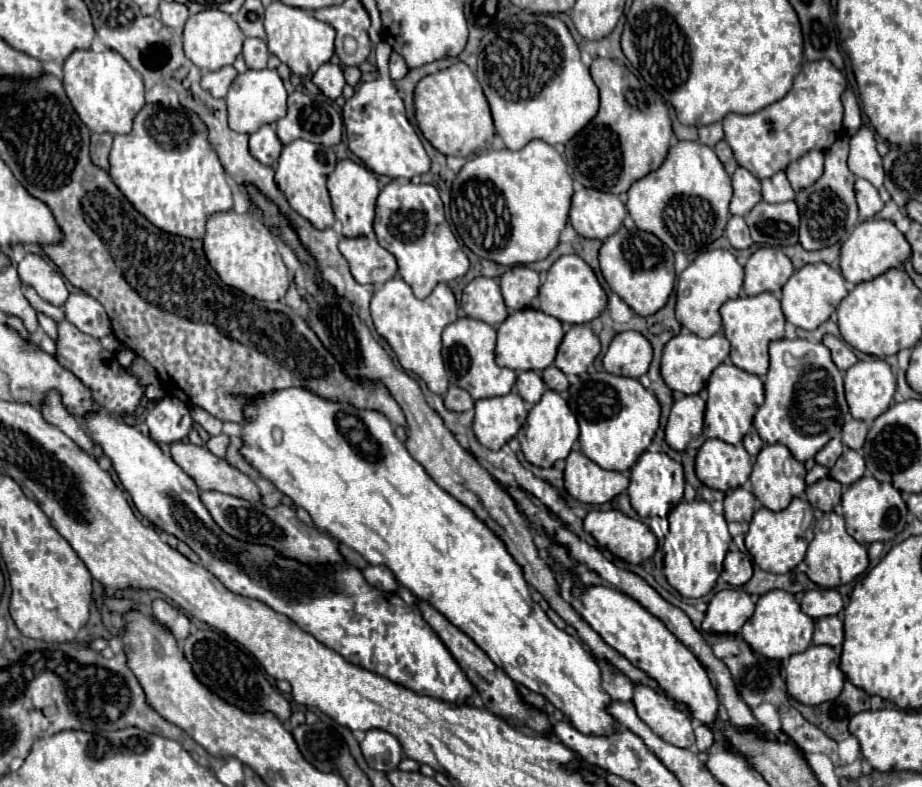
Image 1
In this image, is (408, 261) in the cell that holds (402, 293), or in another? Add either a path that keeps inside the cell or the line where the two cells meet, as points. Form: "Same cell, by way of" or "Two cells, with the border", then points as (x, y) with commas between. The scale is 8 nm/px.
Two cells, with the border (398, 274), (412, 288), (414, 296), (419, 299), (427, 298), (438, 284), (448, 283)

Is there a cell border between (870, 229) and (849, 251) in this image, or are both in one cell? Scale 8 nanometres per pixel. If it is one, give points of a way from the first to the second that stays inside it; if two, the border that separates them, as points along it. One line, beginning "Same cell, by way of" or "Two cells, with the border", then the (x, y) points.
Same cell, by way of (867, 240), (853, 244)

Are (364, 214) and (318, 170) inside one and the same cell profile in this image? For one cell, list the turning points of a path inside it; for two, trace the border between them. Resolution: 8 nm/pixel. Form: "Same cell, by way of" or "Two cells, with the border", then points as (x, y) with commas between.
Two cells, with the border (338, 224), (327, 189), (327, 179), (328, 174), (334, 171), (339, 160)

